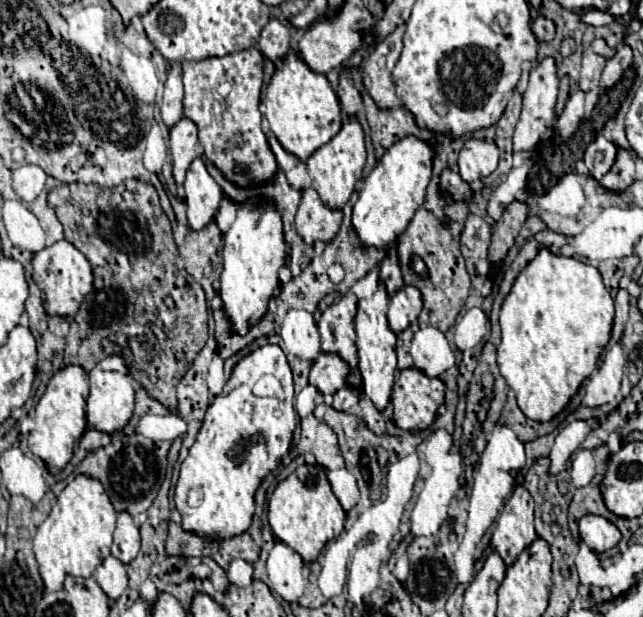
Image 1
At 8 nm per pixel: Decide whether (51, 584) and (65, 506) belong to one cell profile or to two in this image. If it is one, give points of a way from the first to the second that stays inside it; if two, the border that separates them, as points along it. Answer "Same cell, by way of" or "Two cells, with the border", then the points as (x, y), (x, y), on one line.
Same cell, by way of (53, 582)

